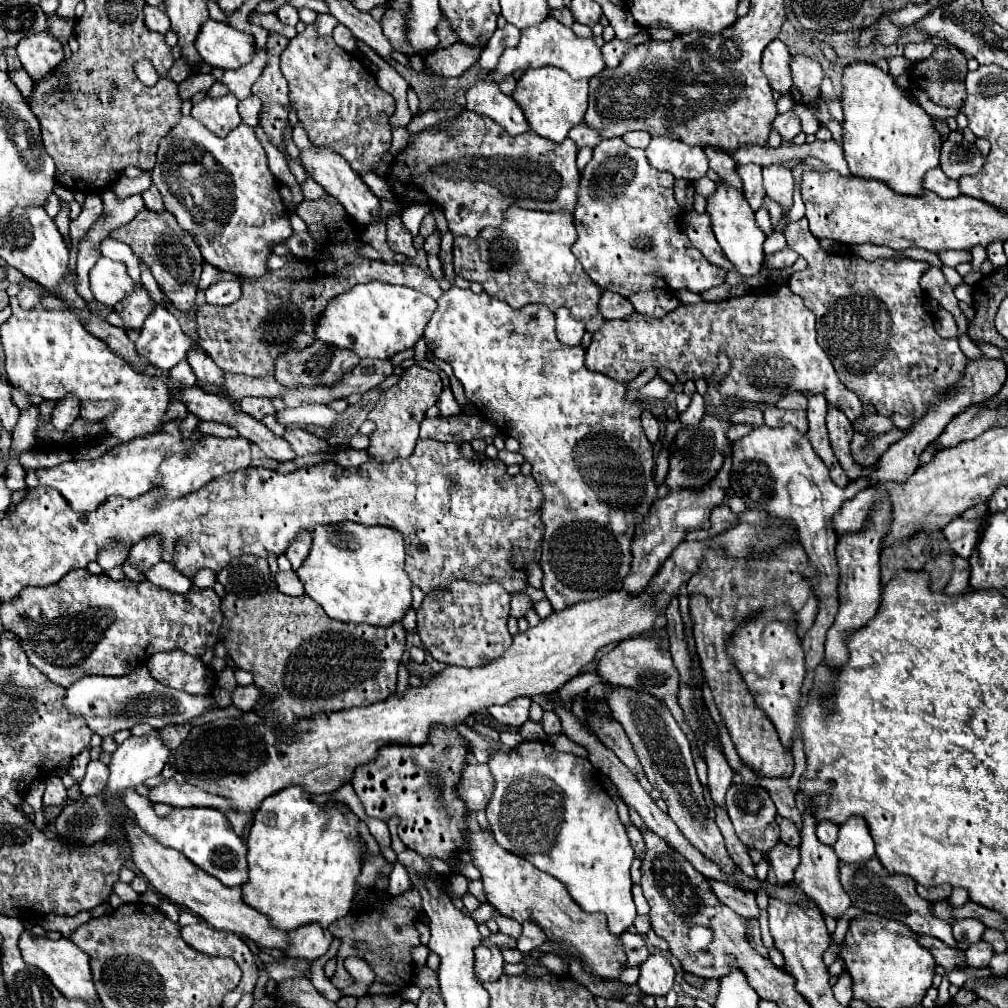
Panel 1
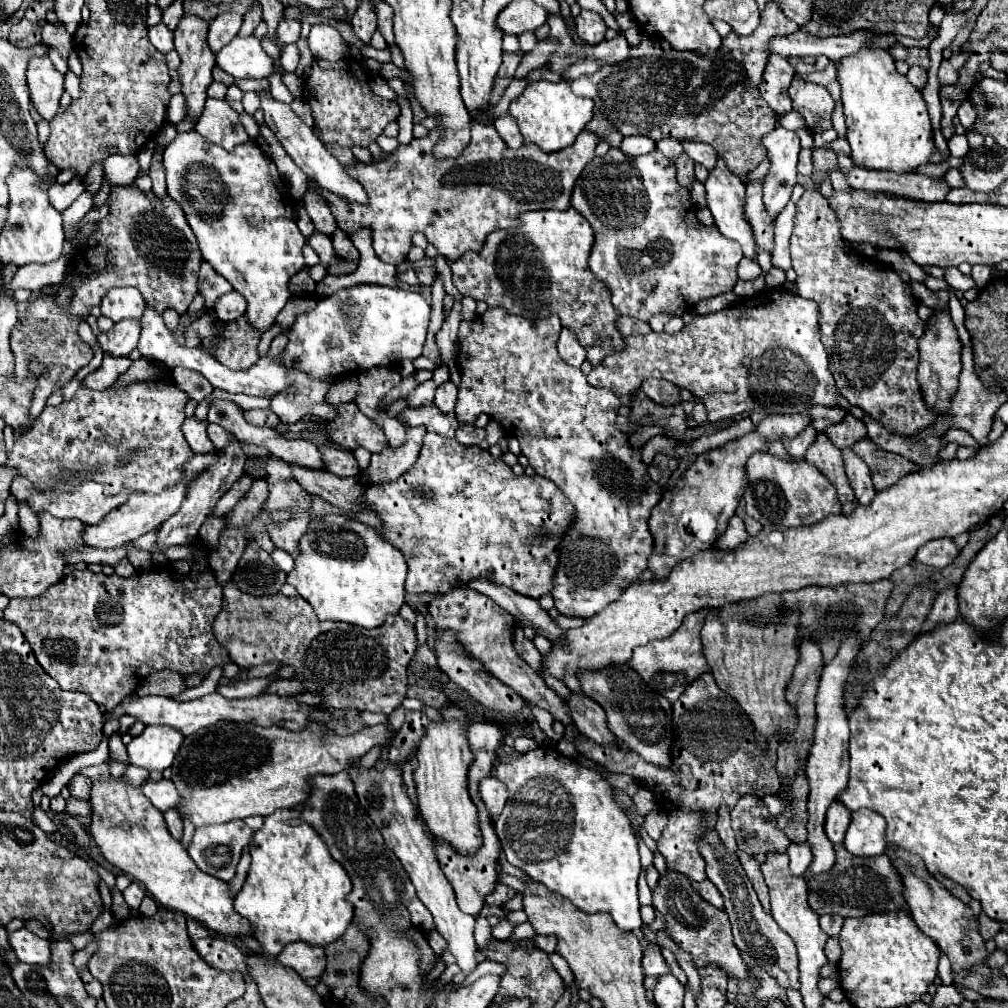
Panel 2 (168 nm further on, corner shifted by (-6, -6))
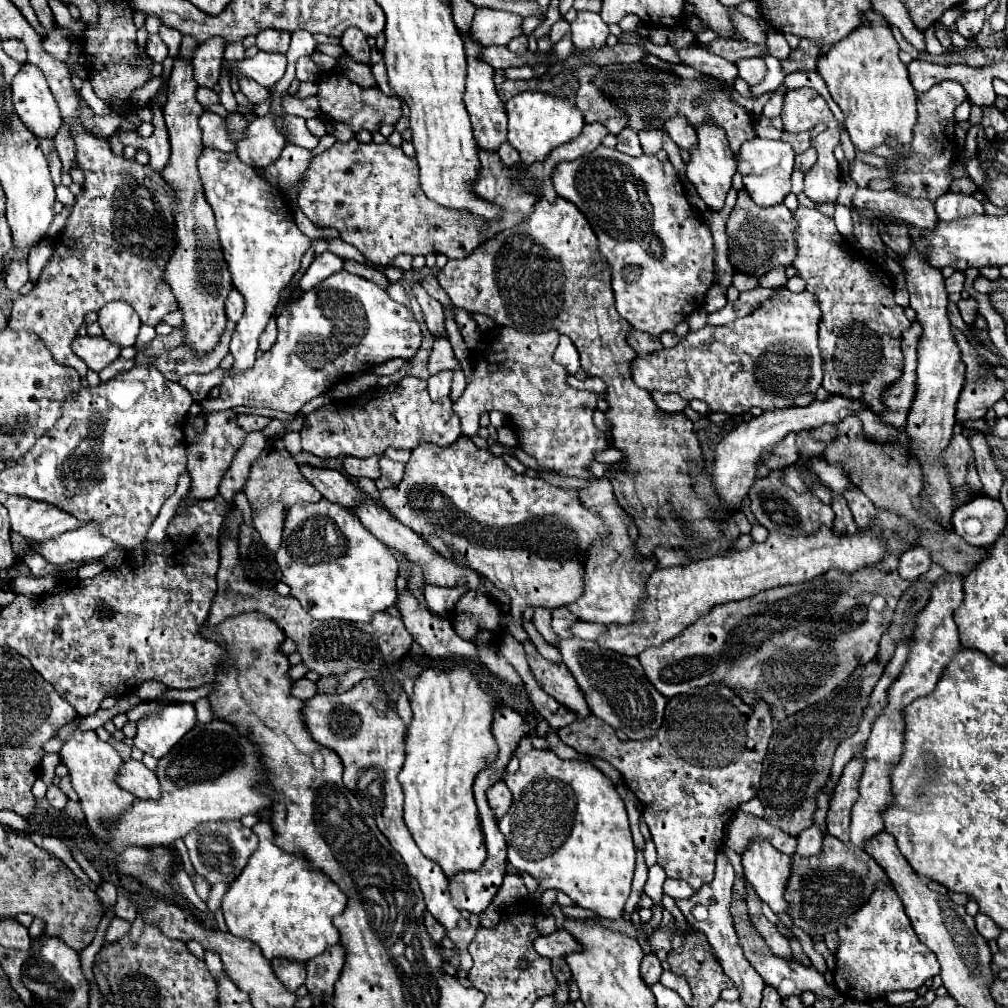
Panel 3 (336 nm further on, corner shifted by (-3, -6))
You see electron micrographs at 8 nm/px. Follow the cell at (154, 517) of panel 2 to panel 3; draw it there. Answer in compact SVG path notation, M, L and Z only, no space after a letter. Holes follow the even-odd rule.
M87 523L75 531L43 541L33 551L41 553L49 563L63 565L67 561L95 561L103 559L113 549L113 539L105 537L95 523Z

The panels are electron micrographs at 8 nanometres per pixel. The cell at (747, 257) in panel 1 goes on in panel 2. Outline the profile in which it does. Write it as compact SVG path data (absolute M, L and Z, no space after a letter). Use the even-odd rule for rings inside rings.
M718 157L718 165L708 173L704 187L706 187L706 205L712 211L720 233L728 239L738 241L744 249L744 257L756 259L756 245L754 245L754 237L752 237L752 227L744 219L744 183L742 183L742 179L736 177L734 173L730 173L730 169L726 167L726 161L722 161L722 157Z

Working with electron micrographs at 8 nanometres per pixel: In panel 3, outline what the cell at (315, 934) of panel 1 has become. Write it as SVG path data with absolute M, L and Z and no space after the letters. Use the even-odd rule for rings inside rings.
M275 957L271 959L271 965L275 969L275 975L283 981L283 985L287 985L287 989L295 991L297 987L301 987L305 983L305 963L293 961L293 959L283 959L283 957Z

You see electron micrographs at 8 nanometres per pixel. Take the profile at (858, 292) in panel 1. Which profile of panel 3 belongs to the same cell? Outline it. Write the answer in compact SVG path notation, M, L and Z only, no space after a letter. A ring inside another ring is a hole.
M799 205L793 217L797 221L795 229L797 255L793 259L793 267L797 269L797 275L805 279L807 283L805 289L817 297L823 313L819 321L819 349L823 357L823 375L825 375L823 387L831 395L863 401L873 413L881 415L887 411L883 403L883 393L903 375L901 339L903 333L911 327L911 321L905 317L903 307L899 307L893 299L893 279L883 265L863 255L859 249L851 247L851 243L841 237L829 215L823 215L815 207Z

